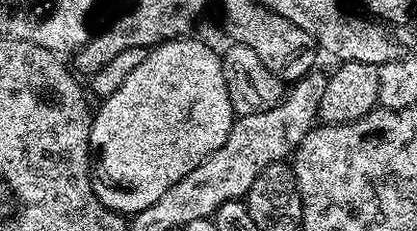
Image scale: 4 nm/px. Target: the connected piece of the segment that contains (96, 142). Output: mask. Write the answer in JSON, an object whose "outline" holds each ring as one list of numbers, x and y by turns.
{"outline":[[185,35,175,37,172,41,163,41,160,45,151,46,145,52,142,63,138,63,138,67,134,67,134,71,130,71,130,76,122,83,122,87,118,87,118,91,114,91,114,95,103,98,99,102,100,109,98,105,95,110,90,131,90,153,94,158,94,177,98,182,96,194,100,202,115,213,135,215,138,211,150,207,150,203,155,203,164,192,170,191,170,187,174,187,174,183,178,183,178,179,186,179,186,175,190,175,190,171,194,171,194,167,198,167,210,155,214,155,214,151,218,151,218,147,222,147,222,143,226,143,226,139,230,135,234,114,230,95,226,91,224,63,221,54,215,53,206,42,195,41,194,38,195,36]]}

